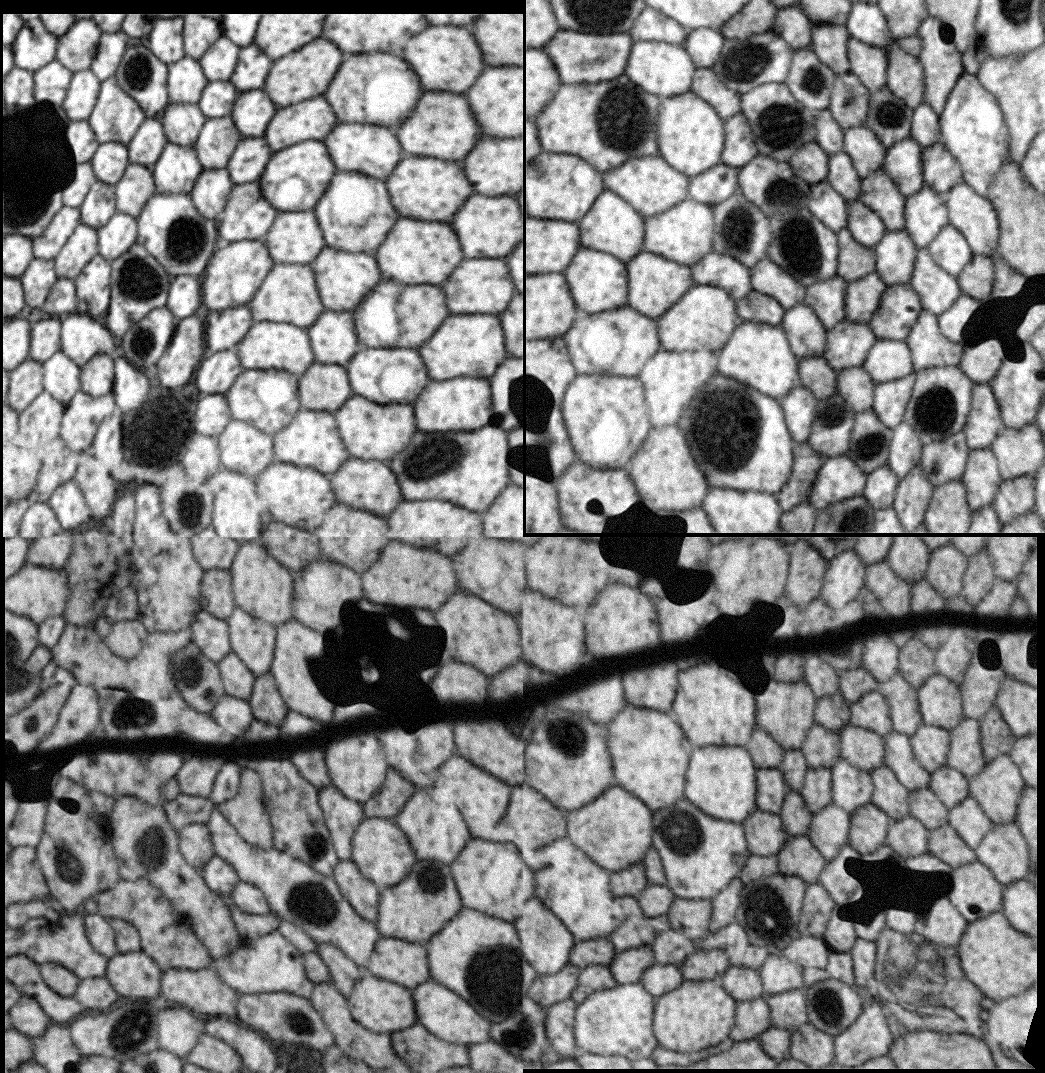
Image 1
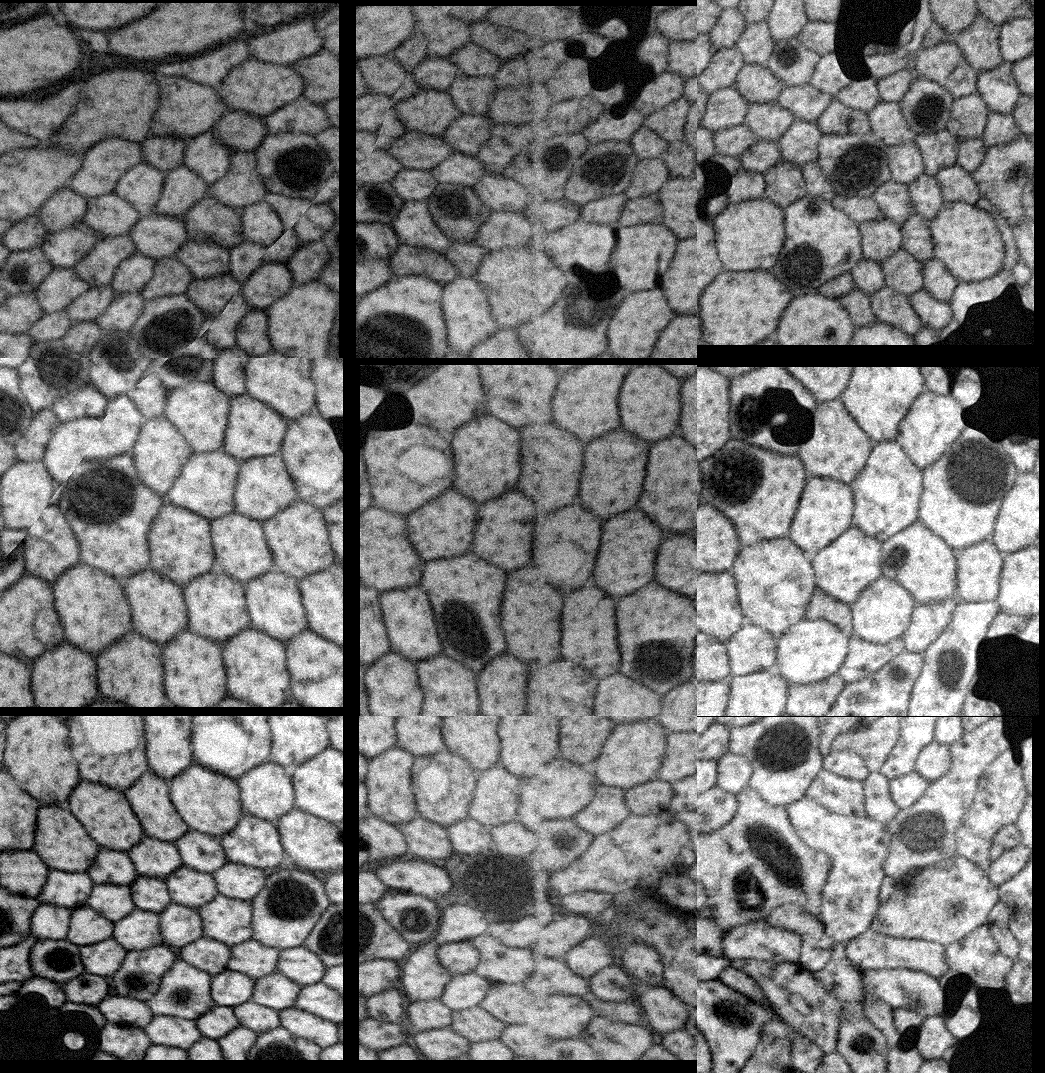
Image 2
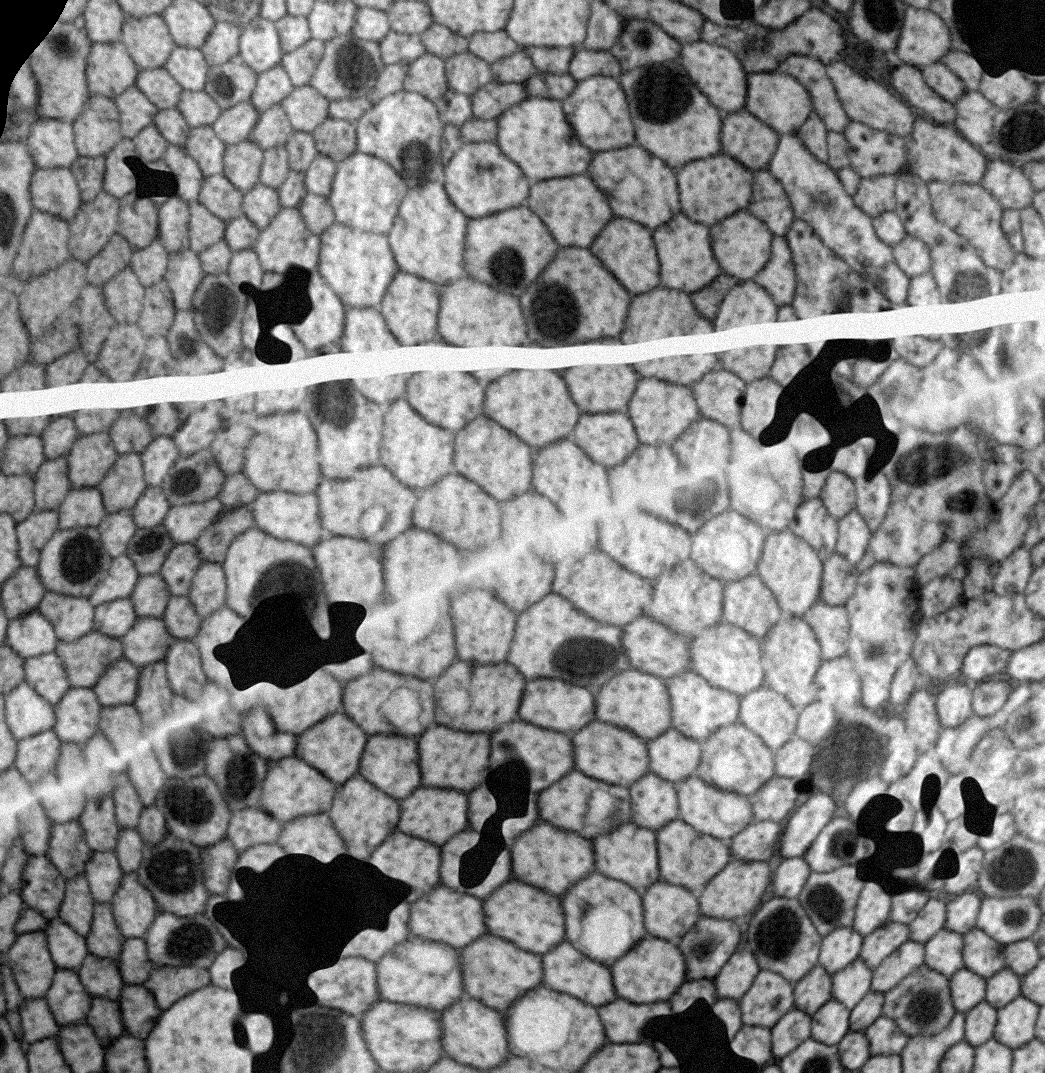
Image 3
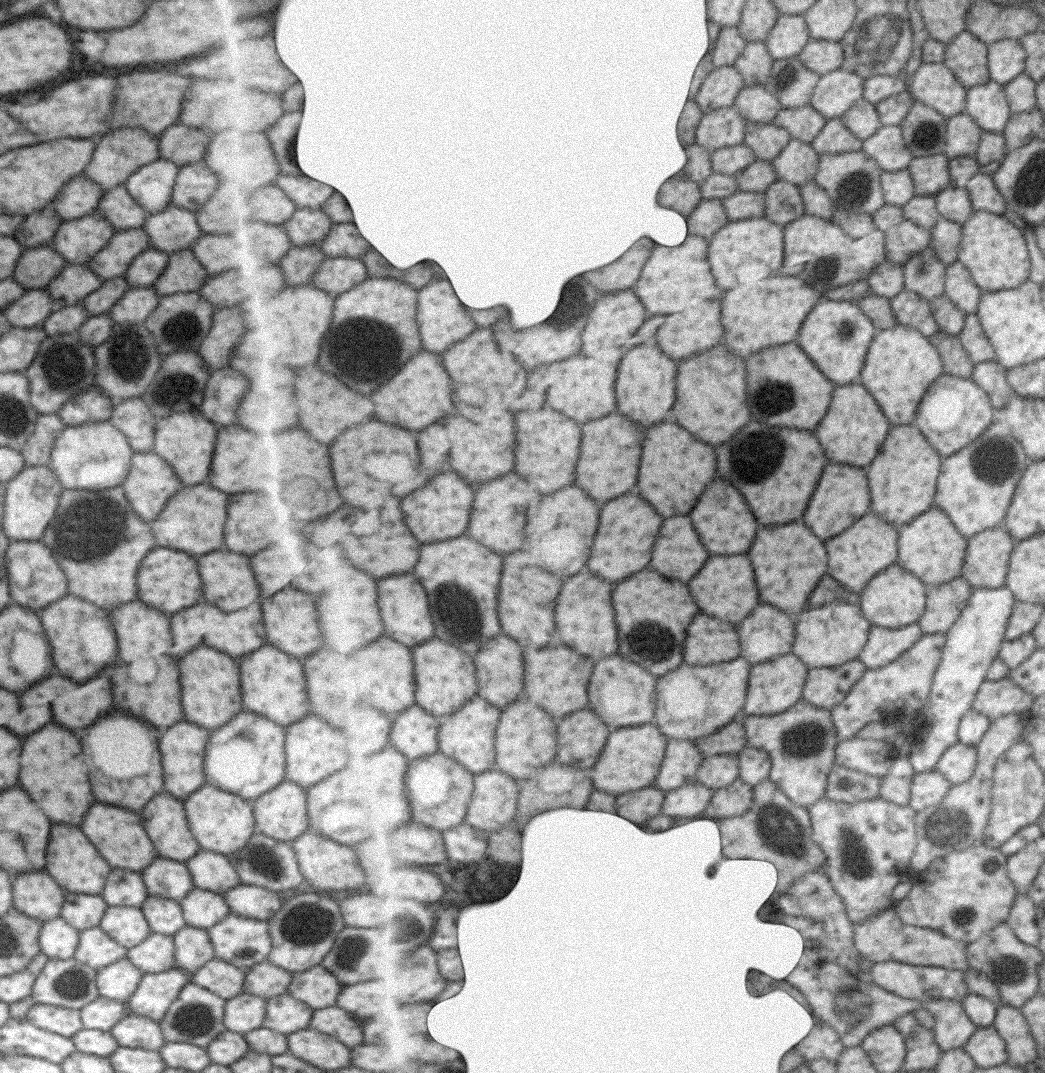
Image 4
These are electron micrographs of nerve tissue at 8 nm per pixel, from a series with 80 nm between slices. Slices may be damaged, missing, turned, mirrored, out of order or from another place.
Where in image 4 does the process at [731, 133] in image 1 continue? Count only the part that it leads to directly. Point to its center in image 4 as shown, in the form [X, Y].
[92, 406]

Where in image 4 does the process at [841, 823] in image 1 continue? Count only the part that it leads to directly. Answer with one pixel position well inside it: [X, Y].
[768, 140]

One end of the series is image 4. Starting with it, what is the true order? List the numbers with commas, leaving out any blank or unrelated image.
4, 3, 2, 1

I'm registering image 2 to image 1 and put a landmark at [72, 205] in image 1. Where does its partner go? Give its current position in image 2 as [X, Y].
[280, 1018]

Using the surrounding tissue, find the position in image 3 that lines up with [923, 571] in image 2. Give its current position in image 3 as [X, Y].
[723, 189]

